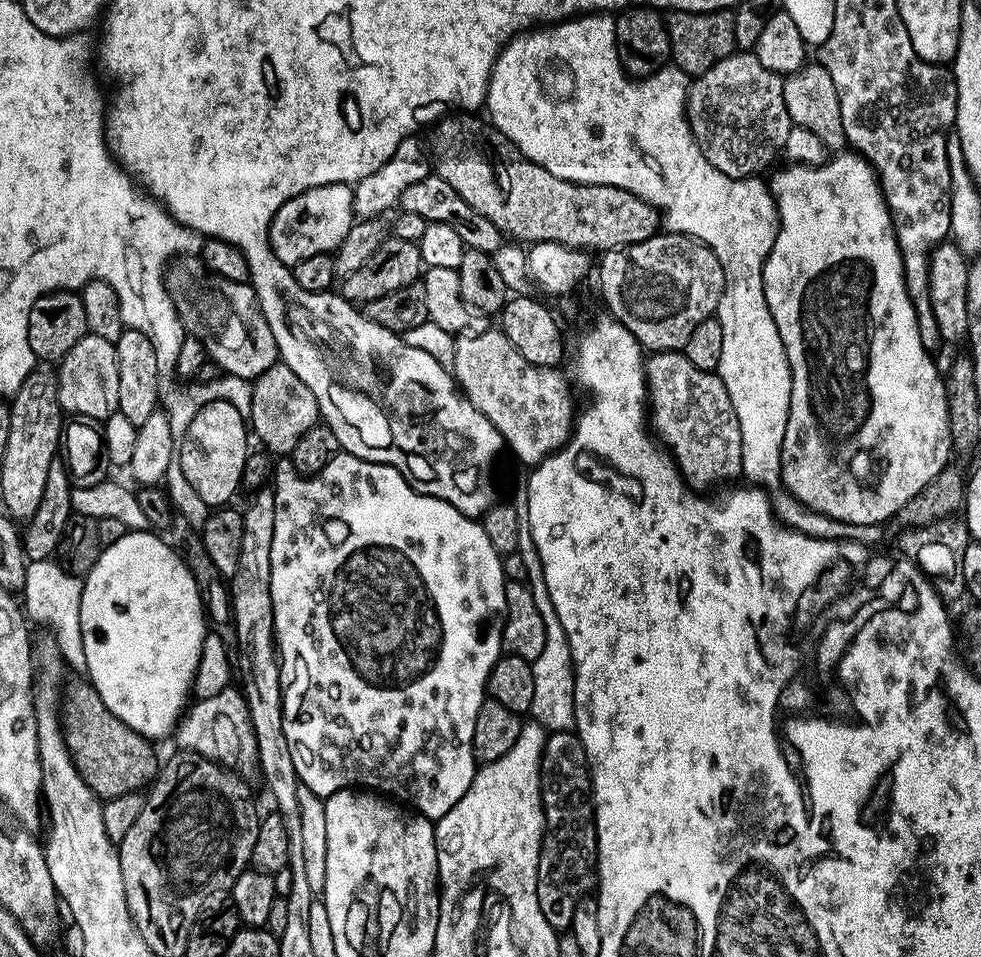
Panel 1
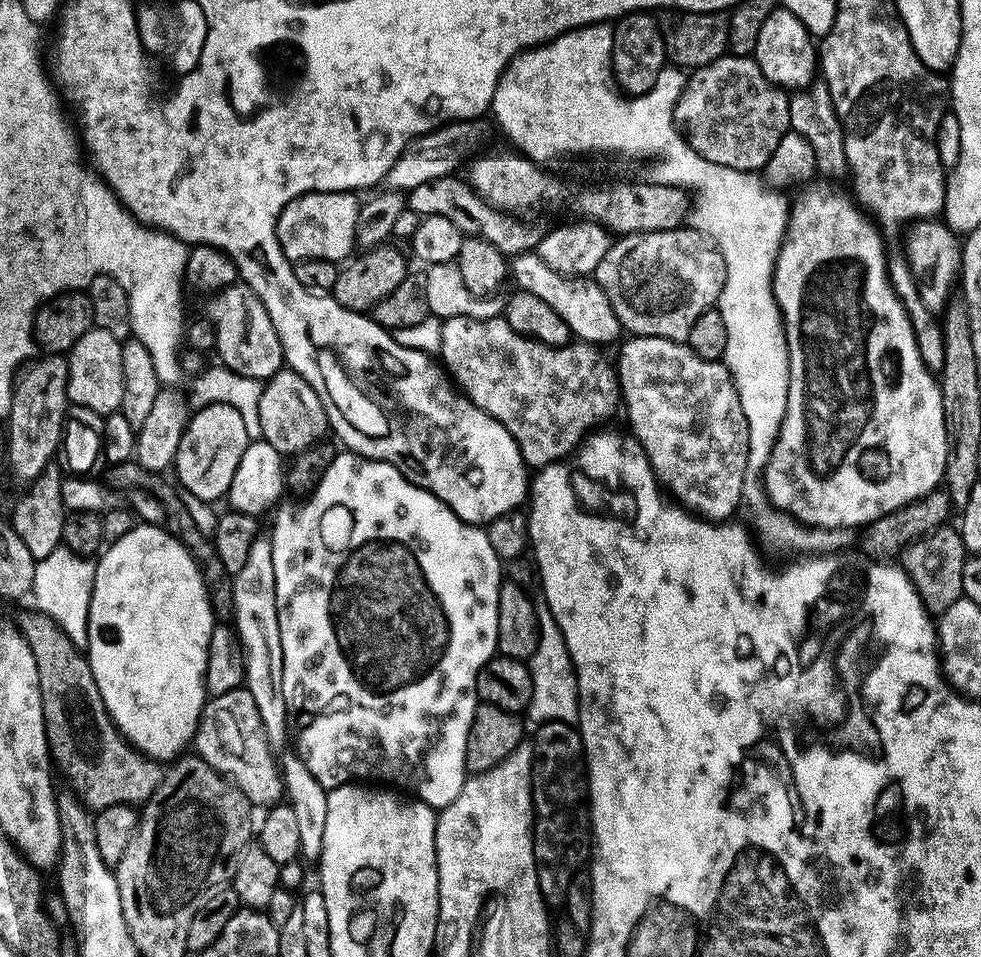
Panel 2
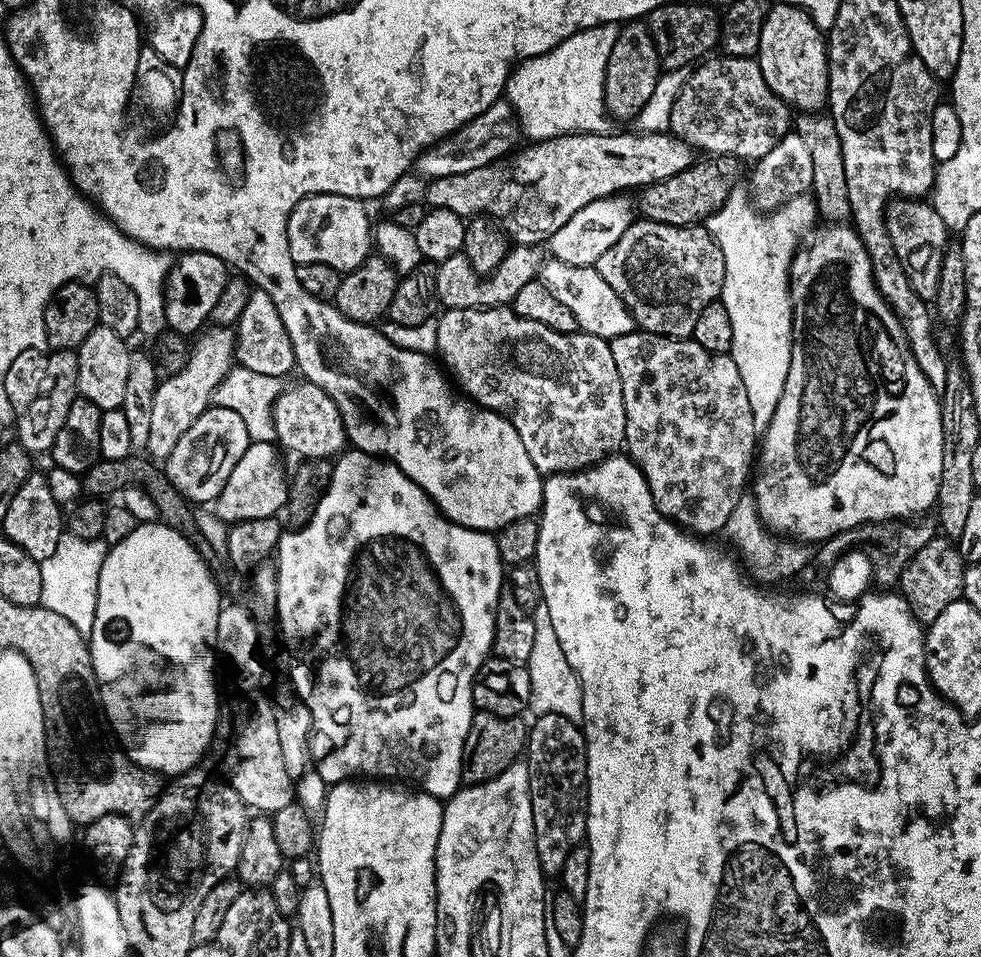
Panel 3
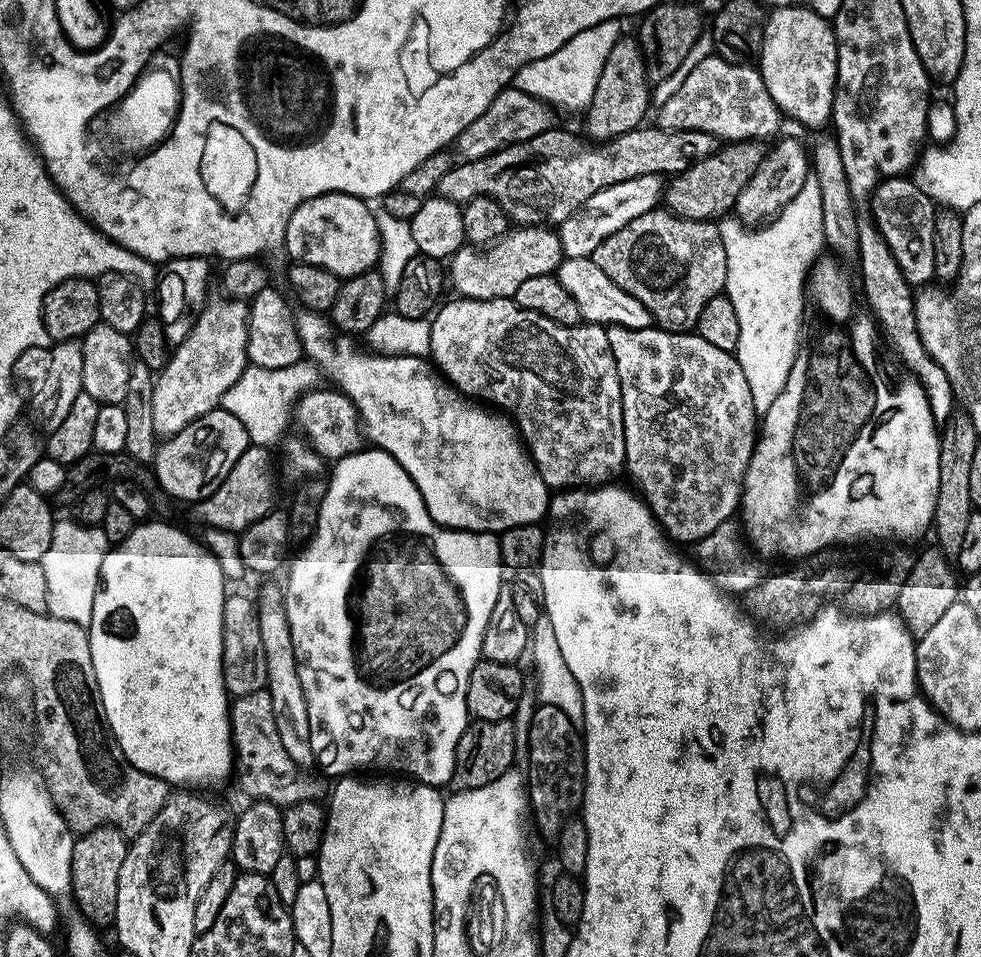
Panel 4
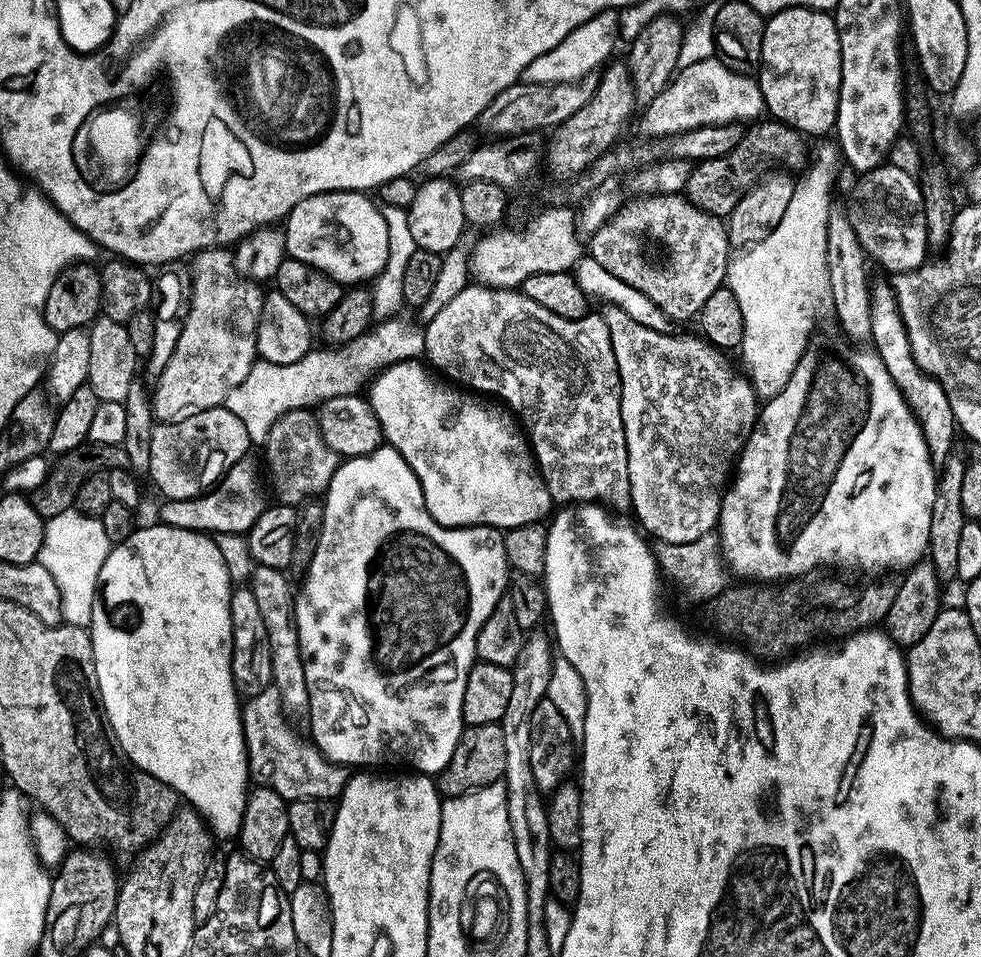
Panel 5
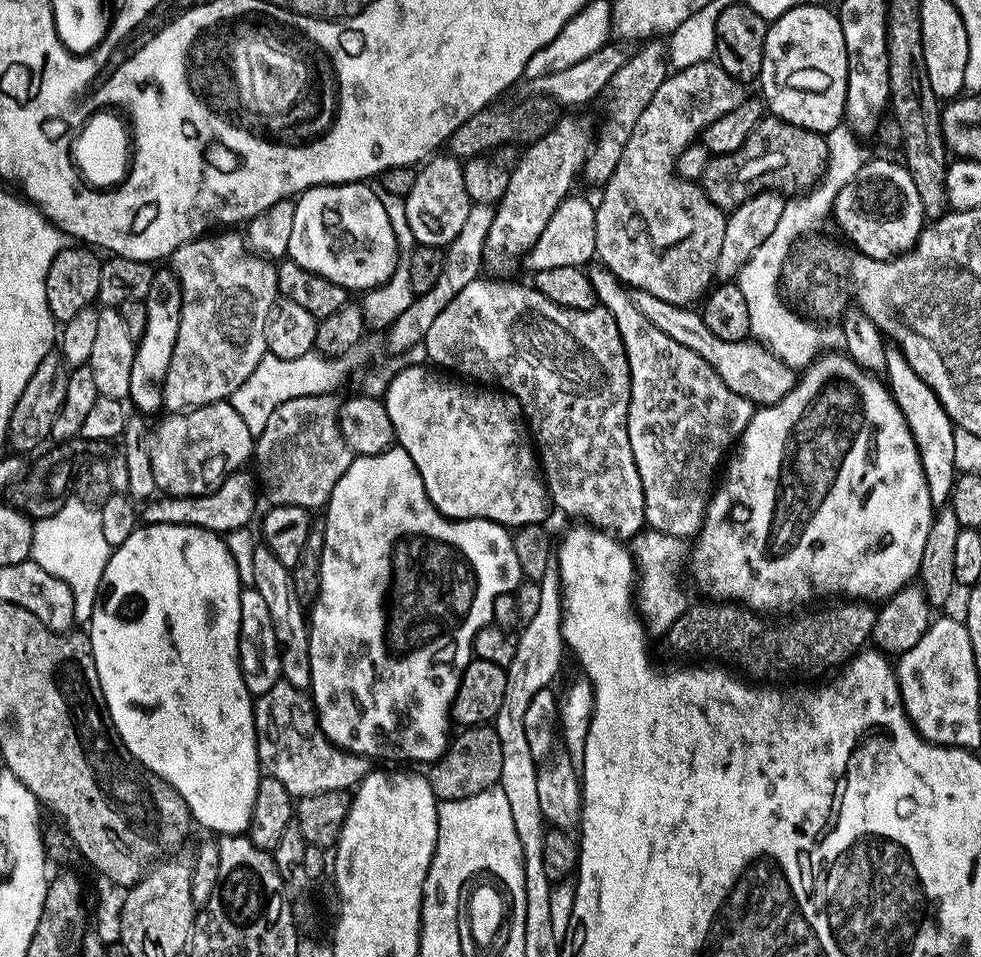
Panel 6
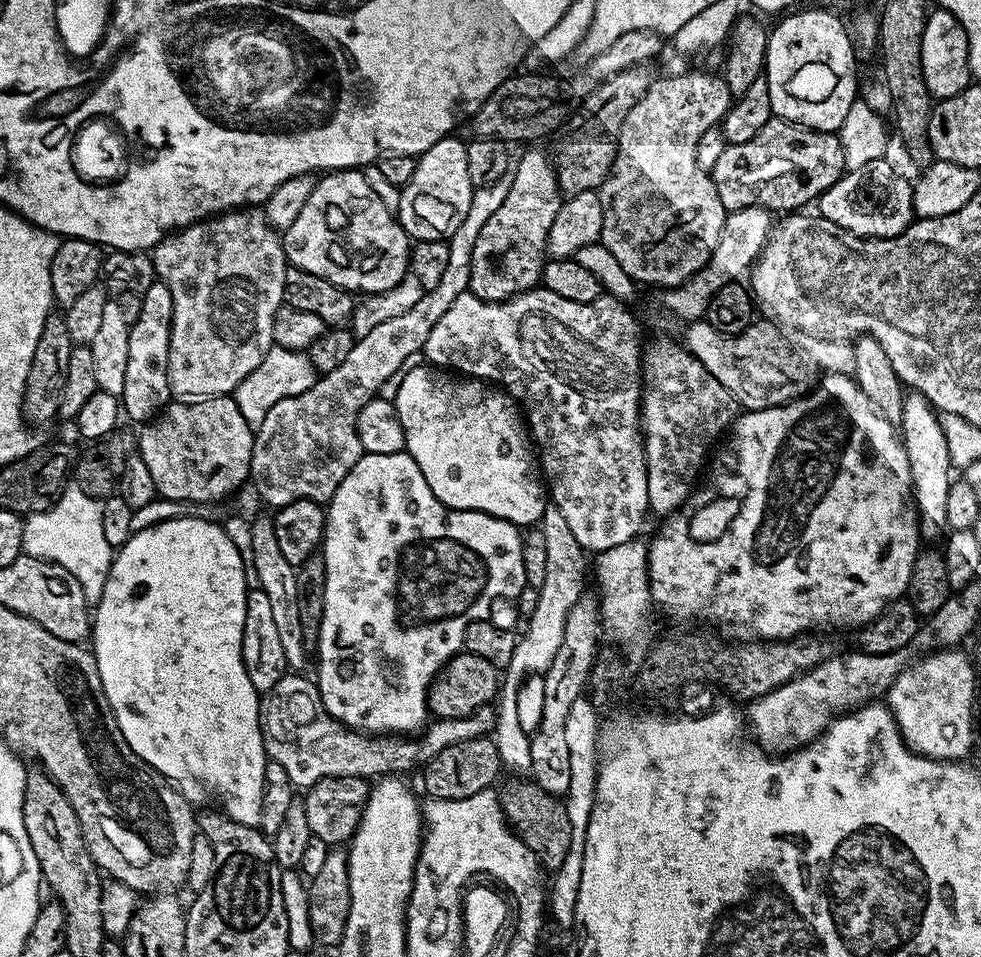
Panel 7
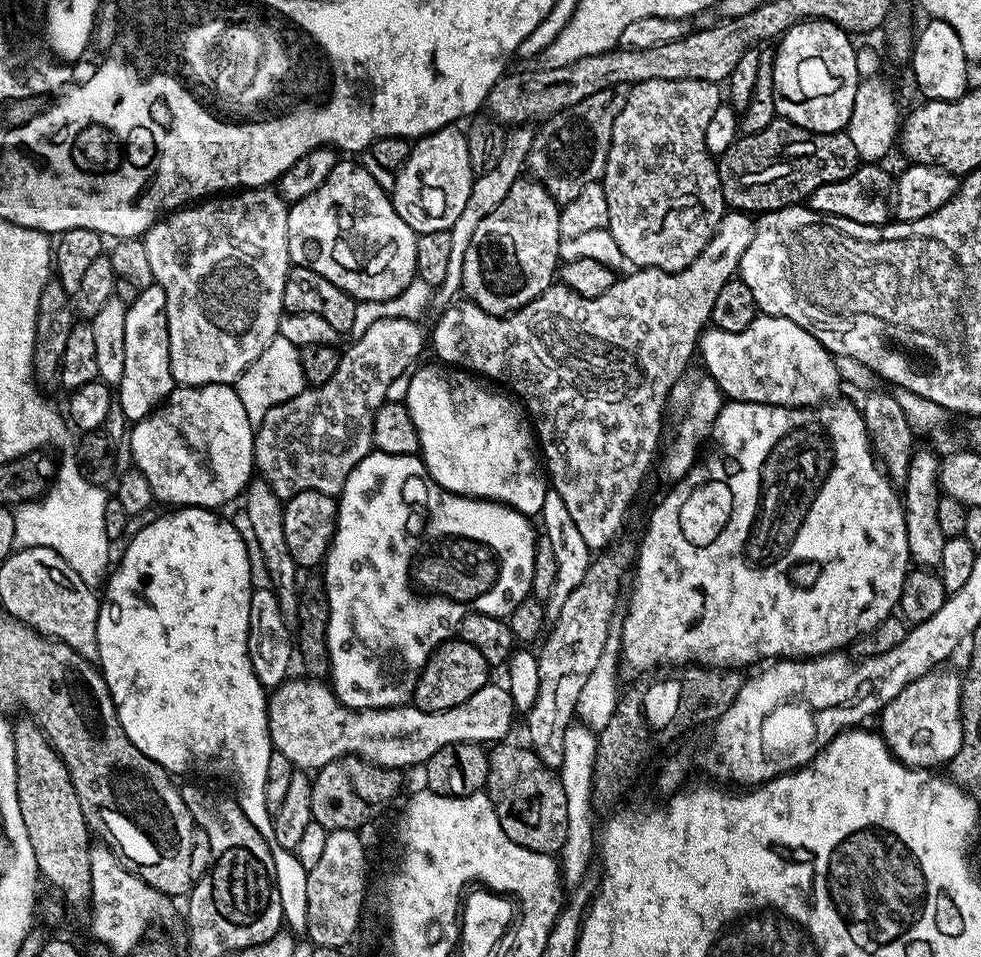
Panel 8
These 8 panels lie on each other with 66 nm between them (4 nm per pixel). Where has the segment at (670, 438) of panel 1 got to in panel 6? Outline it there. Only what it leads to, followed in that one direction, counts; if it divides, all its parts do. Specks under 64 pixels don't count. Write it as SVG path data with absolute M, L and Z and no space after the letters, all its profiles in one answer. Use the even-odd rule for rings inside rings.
M641 312L640 324L636 324L636 328L632 328L628 320L616 326L630 374L627 437L630 438L631 453L634 454L635 466L642 481L644 521L667 536L681 540L686 540L688 536L695 537L704 522L704 512L714 488L712 478L716 468L727 457L726 452L730 452L739 441L755 412L755 405L734 394L700 354L658 330L658 326L654 326Z

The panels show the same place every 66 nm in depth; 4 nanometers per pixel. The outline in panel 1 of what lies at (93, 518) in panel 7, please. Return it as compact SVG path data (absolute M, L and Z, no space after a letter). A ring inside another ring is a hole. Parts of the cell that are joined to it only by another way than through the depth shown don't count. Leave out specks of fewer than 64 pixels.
M52 558L33 560L26 570L26 582L22 589L23 611L29 621L38 620L48 626L47 631L55 637L60 652L80 652L82 650L80 599L83 589L83 579L68 571L63 563Z

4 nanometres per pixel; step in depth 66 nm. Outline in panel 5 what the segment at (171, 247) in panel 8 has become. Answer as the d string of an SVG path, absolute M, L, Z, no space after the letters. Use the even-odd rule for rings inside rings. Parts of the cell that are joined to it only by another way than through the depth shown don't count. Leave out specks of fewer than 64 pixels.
M227 247L204 248L191 257L190 303L182 316L178 342L172 351L170 362L158 377L160 385L150 392L152 415L162 424L177 424L202 410L219 408L227 396L250 374L251 366L258 359L256 331L264 305L265 289L259 283L244 279L236 272L233 253Z

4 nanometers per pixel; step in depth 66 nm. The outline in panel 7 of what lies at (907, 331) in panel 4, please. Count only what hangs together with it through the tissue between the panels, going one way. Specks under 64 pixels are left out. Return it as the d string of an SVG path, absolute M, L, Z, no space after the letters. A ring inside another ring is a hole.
M909 391L902 402L902 422L898 425L899 435L904 441L906 458L910 462L912 479L912 500L916 504L916 521L920 523L920 539L945 539L949 531L946 522L946 501L950 495L950 486L954 483L954 467L947 450L946 438L939 425L937 409L920 392Z

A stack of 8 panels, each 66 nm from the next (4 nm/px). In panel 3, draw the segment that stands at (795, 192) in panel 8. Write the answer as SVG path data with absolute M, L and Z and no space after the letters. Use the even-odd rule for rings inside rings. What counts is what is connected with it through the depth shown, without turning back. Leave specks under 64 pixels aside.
M718 156L715 158L704 158L704 161L693 163L692 167L674 174L674 178L666 178L657 184L650 184L639 193L640 204L638 200L638 212L643 219L662 222L670 226L686 228L699 225L707 221L709 216L713 216L719 208L726 202L726 198L738 186L736 180L740 176L741 161L735 156Z

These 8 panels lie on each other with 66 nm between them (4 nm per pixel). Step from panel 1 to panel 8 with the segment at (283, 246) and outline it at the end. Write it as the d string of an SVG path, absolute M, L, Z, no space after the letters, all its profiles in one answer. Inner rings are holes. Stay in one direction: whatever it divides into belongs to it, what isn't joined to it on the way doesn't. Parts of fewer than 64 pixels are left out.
M352 158L337 159L336 165L326 175L326 180L312 194L293 203L288 209L288 259L297 268L309 268L322 278L330 278L334 286L346 290L357 301L389 300L412 280L416 274L416 238L417 232L394 210L391 195L371 176L363 163L356 164Z

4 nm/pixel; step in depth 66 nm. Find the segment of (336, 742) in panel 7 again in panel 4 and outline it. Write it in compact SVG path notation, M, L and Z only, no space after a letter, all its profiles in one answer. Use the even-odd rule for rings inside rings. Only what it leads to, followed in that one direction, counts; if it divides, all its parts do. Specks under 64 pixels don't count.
M267 690L263 692L255 692L254 694L246 694L245 696L237 696L231 701L230 715L232 718L232 743L234 745L234 780L240 783L242 791L248 795L248 798L252 800L268 800L271 804L279 804L281 806L287 806L290 804L297 804L303 800L316 800L319 797L320 784L312 776L307 776L307 771L302 770L301 765L294 763L290 758L290 754L286 754L286 746L282 746L282 738L278 738L278 730L274 726L274 705L270 702L270 694Z

